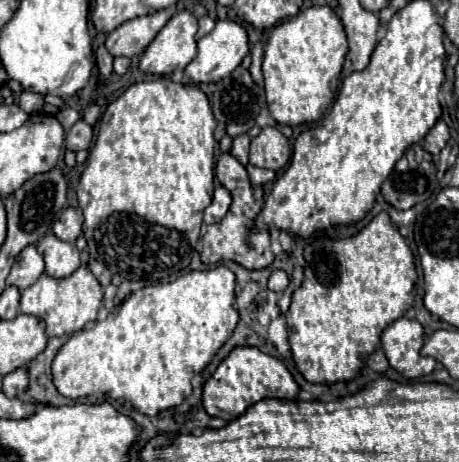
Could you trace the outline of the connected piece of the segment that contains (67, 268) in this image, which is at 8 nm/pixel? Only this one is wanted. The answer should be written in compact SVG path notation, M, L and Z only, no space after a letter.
M54 234L44 236L36 244L38 252L44 256L46 274L52 278L66 278L80 268L80 252L74 244L58 240Z

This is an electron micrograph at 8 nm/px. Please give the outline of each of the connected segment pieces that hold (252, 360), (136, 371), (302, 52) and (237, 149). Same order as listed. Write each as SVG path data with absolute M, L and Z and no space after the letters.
M238 346L218 364L212 378L204 384L202 404L210 416L228 422L244 414L246 408L250 408L262 398L294 400L296 396L298 396L298 384L278 358L272 358L254 346Z
M218 266L132 292L106 320L72 334L58 350L52 362L54 386L66 398L104 394L128 400L146 416L182 404L192 392L192 376L208 366L238 322L234 286L232 270Z
M310 6L302 10L300 14L296 14L294 18L280 22L272 30L266 42L266 52L264 52L264 62L262 62L266 102L268 102L268 110L272 118L288 126L320 120L336 98L346 54L348 54L348 36L344 34L344 26L340 26L338 14L330 6Z
M243 133L236 137L232 143L231 154L245 166L248 164L250 142L251 138L247 133Z

